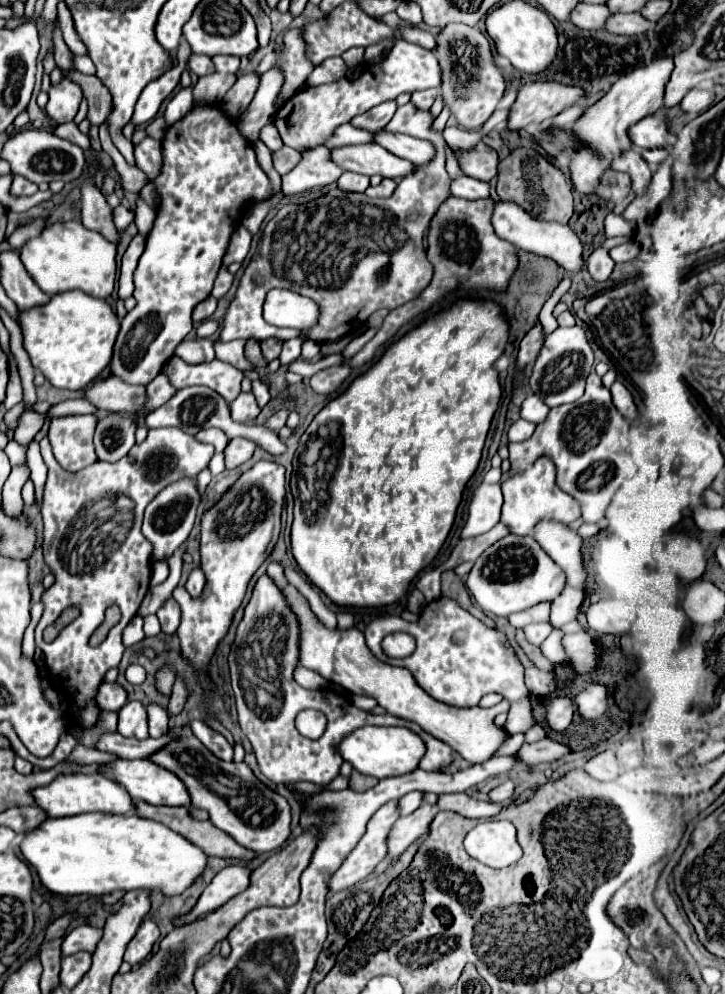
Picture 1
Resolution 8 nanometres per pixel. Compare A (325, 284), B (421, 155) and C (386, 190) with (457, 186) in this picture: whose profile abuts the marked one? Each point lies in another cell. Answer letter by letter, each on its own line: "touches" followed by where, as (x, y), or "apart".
A: touches (449, 187)
B: apart
C: apart

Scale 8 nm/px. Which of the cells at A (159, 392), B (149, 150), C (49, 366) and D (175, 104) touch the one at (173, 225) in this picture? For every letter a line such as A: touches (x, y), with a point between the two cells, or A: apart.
A: touches (154, 378)
B: touches (161, 161)
C: touches (114, 345)
D: touches (182, 117)

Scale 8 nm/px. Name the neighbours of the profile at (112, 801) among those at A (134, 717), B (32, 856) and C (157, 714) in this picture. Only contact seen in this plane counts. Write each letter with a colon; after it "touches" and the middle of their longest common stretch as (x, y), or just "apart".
A: apart
B: touches (91, 812)
C: apart

